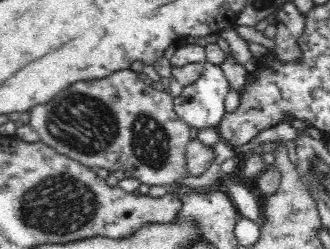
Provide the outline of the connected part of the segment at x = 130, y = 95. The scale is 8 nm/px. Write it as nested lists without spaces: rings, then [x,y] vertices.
[[[122,69],[106,77],[73,83],[48,103],[32,107],[29,124],[47,146],[85,166],[104,167],[110,172],[123,171],[125,177],[136,178],[149,186],[168,186],[191,176],[186,167],[186,152],[192,136],[189,125],[176,115],[174,98],[164,90],[152,88],[136,72]]]

